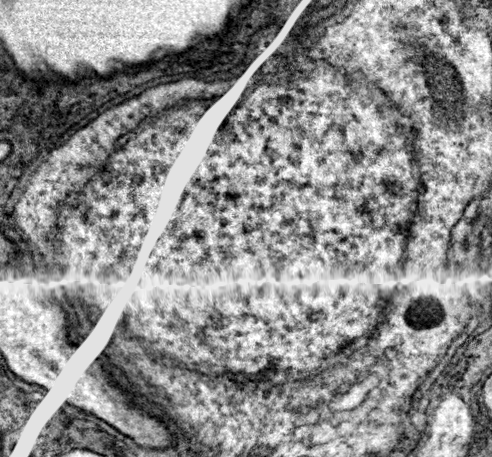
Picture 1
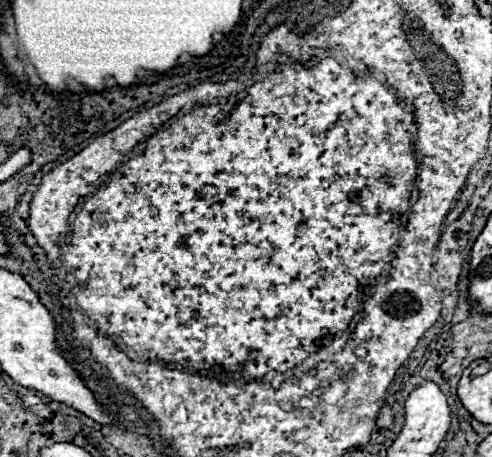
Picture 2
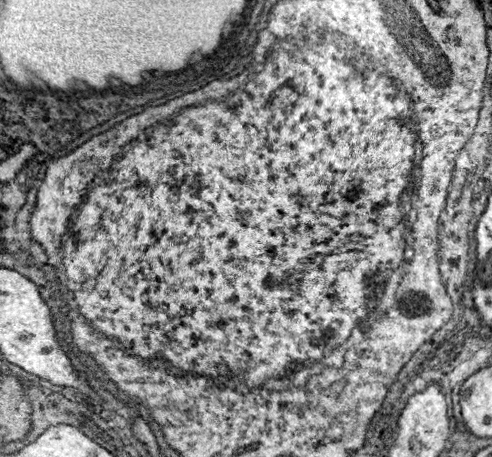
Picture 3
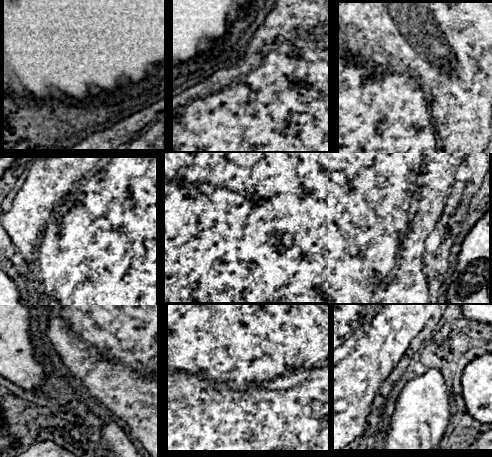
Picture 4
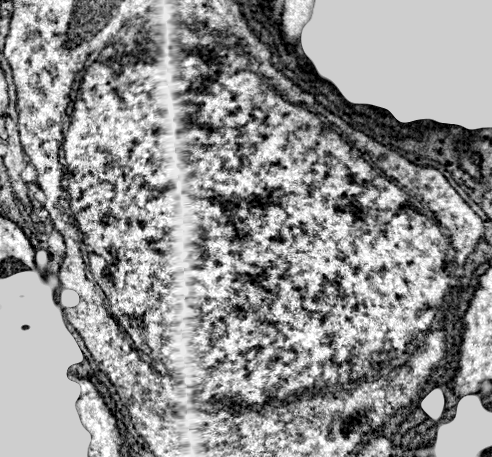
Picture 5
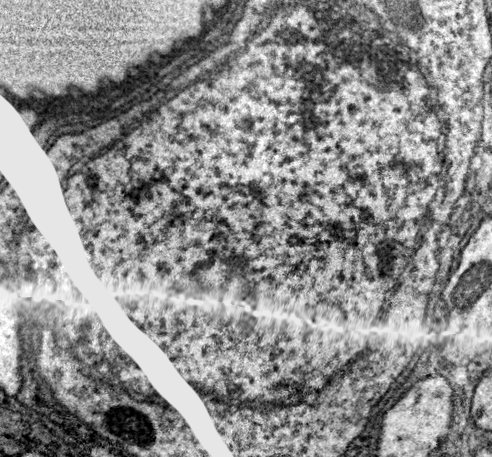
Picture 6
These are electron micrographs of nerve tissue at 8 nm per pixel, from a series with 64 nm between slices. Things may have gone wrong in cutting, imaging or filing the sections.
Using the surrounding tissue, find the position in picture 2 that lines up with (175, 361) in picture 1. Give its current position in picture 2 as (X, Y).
(153, 352)

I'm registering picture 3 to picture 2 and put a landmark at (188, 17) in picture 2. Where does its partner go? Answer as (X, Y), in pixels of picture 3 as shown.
(194, 24)

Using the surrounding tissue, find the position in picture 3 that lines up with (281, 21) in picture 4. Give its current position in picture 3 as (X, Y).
(275, 19)

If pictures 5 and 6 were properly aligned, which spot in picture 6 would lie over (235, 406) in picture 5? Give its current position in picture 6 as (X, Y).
(268, 395)

